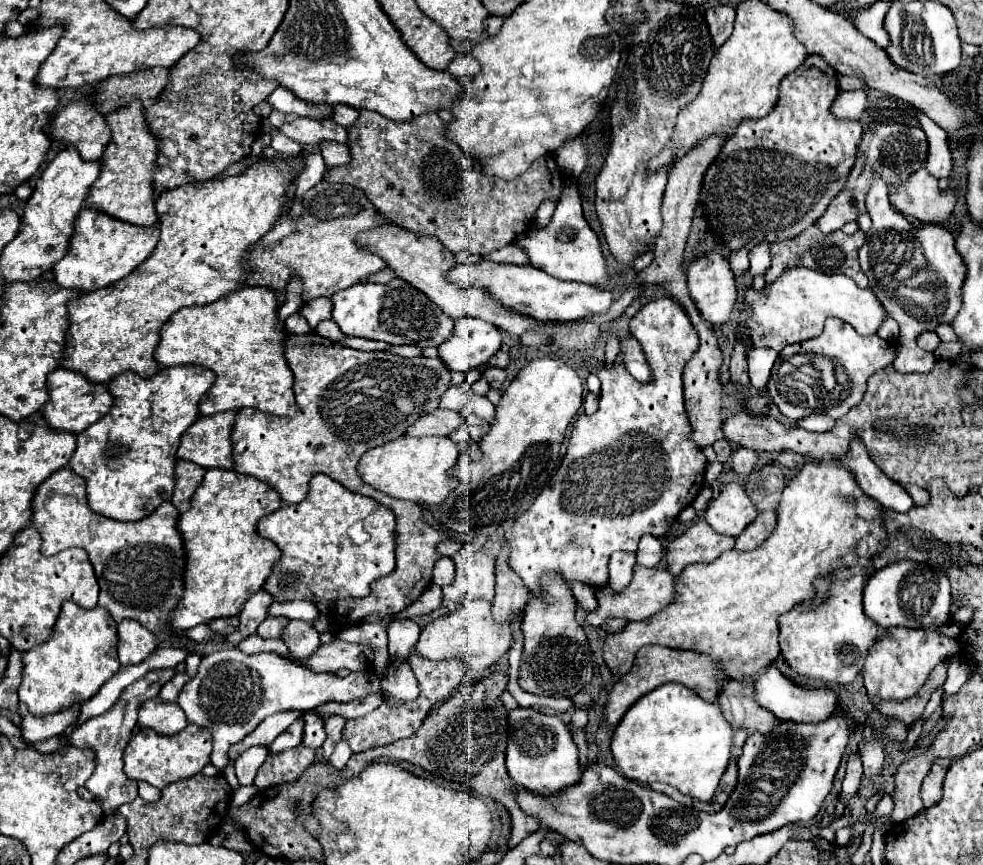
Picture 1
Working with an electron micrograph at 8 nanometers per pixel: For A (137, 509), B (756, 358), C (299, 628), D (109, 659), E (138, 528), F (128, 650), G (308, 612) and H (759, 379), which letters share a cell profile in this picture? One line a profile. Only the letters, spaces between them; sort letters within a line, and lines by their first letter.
A
B H
C
D
E
F
G

